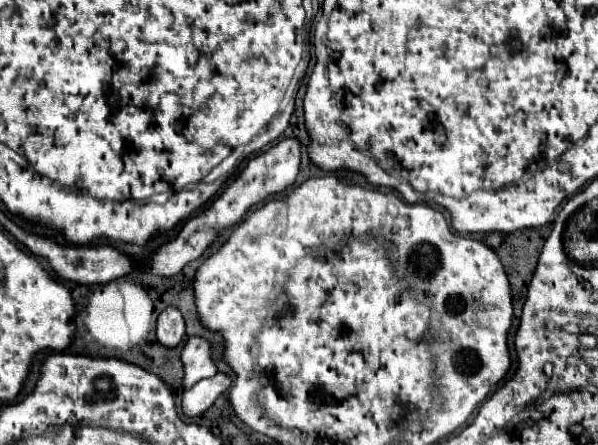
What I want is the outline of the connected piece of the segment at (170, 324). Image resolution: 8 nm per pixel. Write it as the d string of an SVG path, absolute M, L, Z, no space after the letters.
M168 306L160 312L158 316L158 326L156 326L156 338L160 344L174 348L182 342L184 338L184 318L176 306Z

